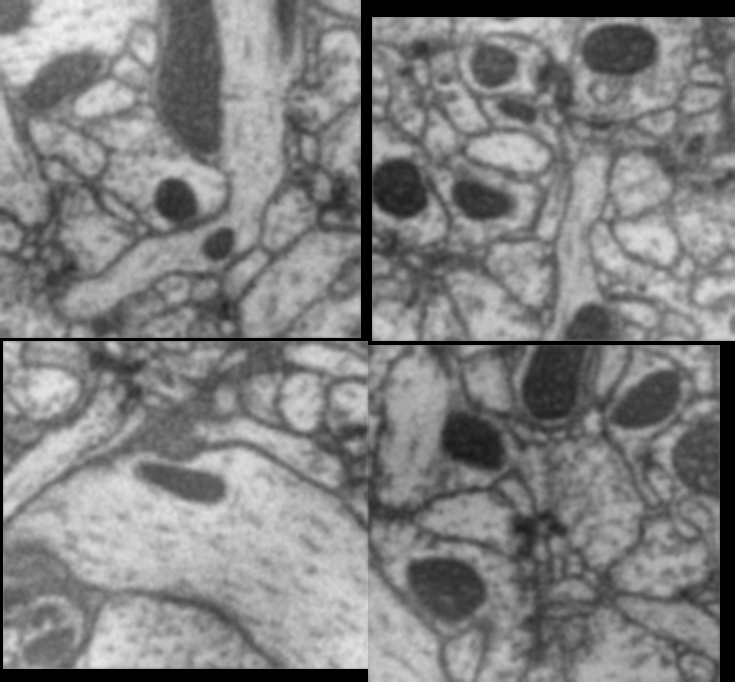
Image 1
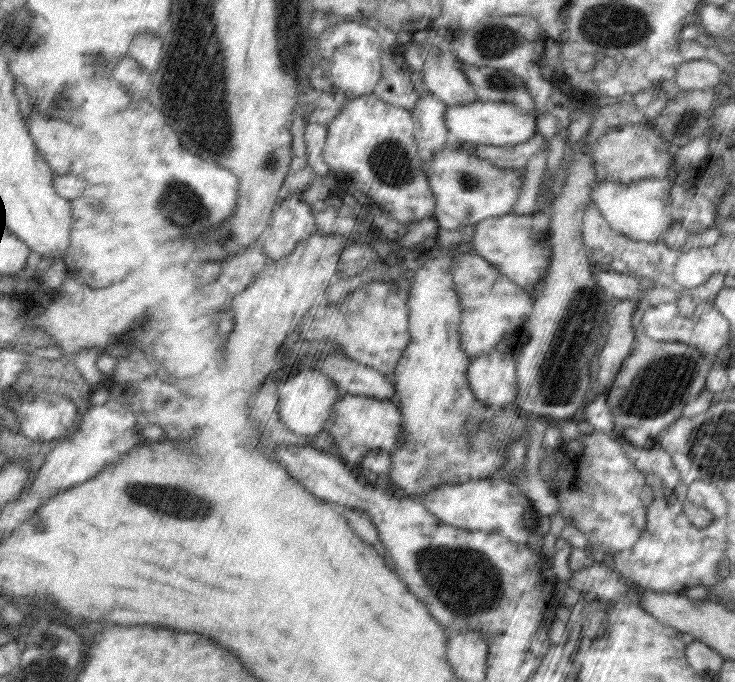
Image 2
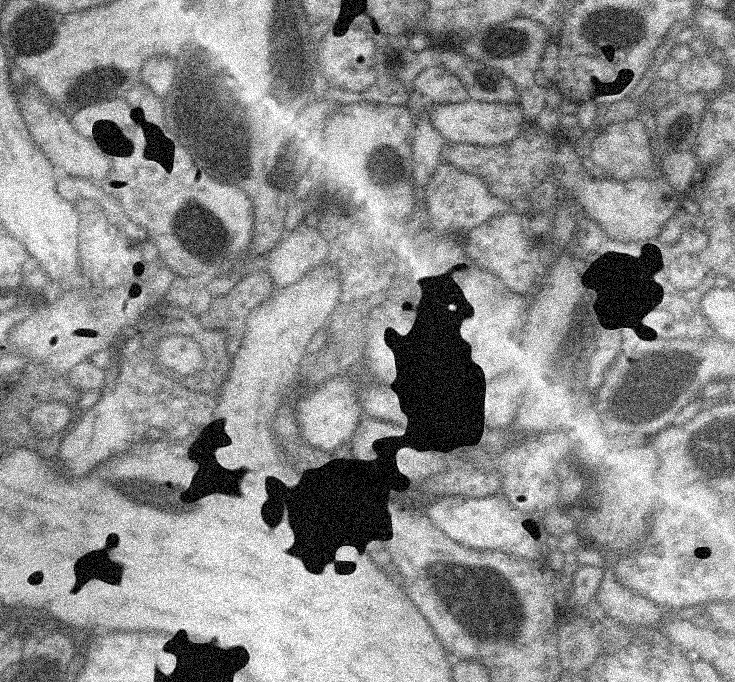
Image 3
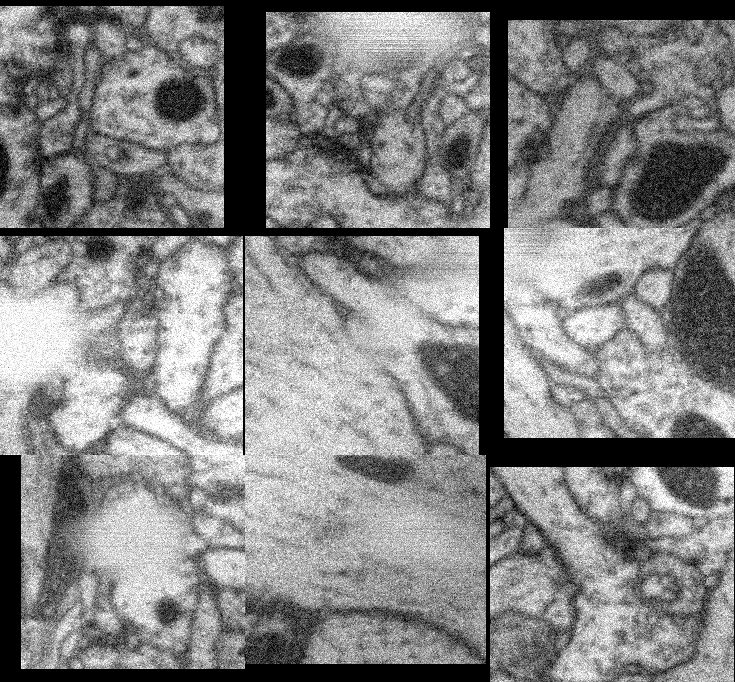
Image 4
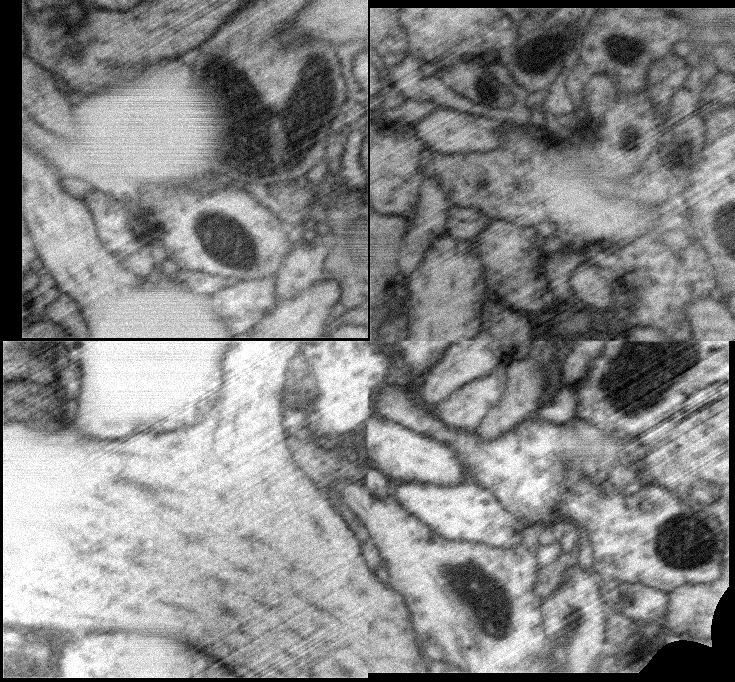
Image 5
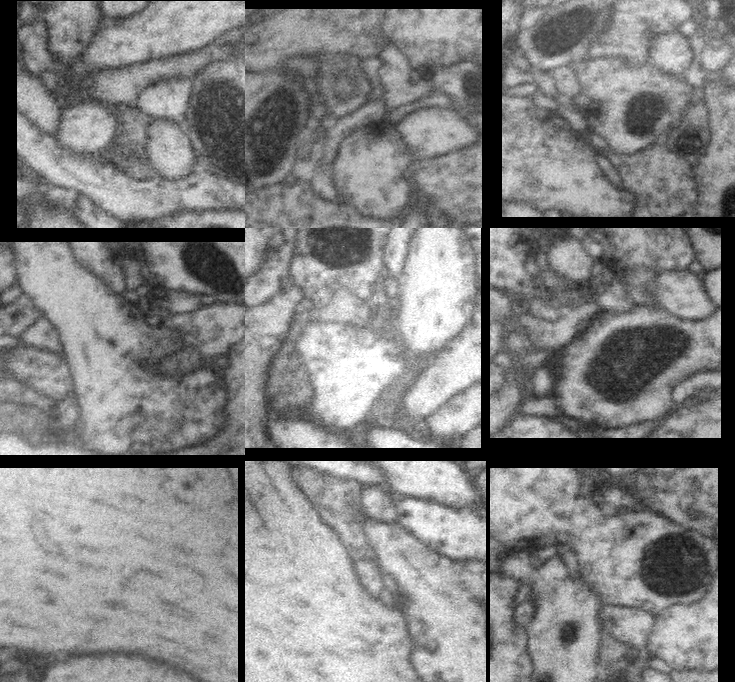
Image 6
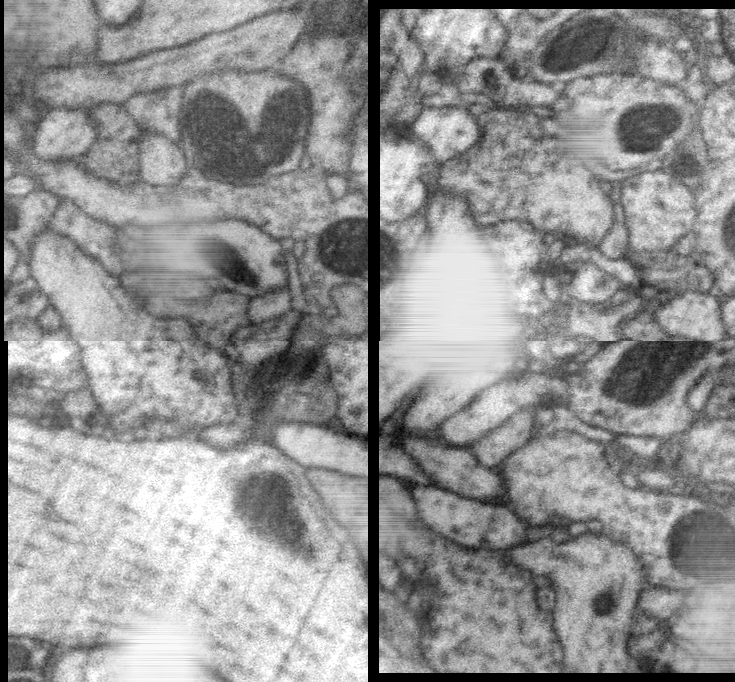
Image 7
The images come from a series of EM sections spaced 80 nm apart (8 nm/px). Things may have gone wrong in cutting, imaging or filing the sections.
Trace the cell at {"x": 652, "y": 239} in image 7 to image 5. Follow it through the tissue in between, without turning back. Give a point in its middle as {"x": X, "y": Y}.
{"x": 655, "y": 182}

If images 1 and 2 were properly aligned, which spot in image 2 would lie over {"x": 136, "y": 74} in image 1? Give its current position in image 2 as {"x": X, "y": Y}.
{"x": 138, "y": 69}

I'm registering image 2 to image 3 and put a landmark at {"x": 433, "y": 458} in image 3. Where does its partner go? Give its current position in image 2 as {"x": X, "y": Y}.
{"x": 422, "y": 442}

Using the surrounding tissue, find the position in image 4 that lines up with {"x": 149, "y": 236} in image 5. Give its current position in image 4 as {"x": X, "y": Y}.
{"x": 616, "y": 479}

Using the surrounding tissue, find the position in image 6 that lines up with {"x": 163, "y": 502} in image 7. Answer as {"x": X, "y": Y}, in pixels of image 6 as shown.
{"x": 148, "y": 516}

